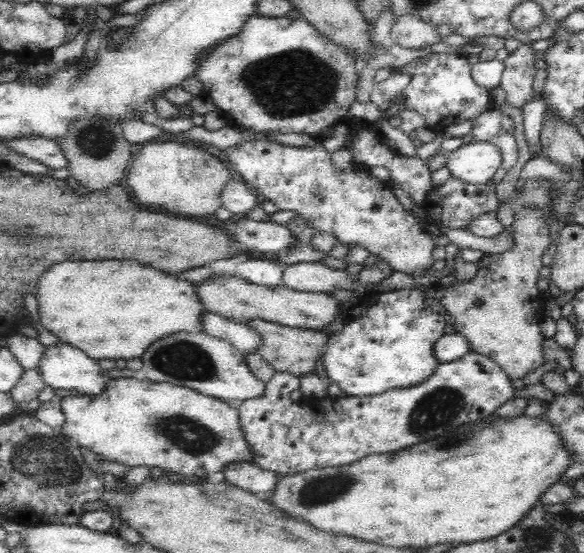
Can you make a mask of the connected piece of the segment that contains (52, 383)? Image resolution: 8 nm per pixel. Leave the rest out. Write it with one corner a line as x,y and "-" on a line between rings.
56,342
54,345
46,346
37,359
36,370
39,373
42,383
46,387
52,388
53,391
64,390
66,392
81,391
85,392
87,396
100,395
102,391
106,391
105,381
110,378
102,376
101,368
98,371
96,367
96,360
88,357
82,350
76,349
71,345

